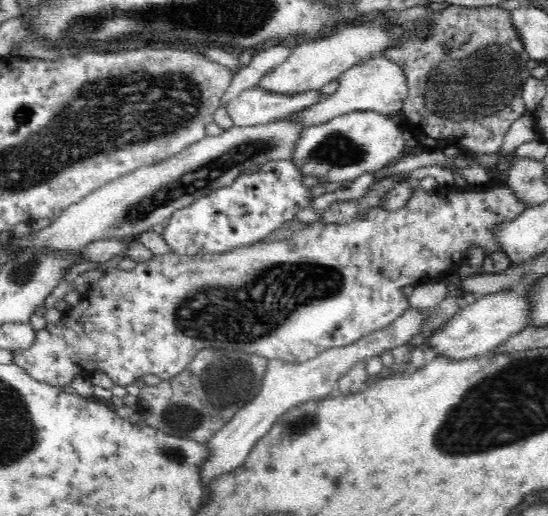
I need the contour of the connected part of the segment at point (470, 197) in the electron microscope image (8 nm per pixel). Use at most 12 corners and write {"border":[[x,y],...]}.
{"border":[[524,204],[404,207],[110,268],[16,366],[178,376],[306,363],[386,328]]}

